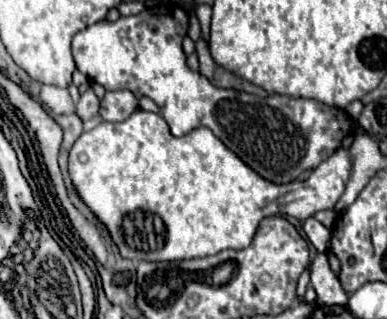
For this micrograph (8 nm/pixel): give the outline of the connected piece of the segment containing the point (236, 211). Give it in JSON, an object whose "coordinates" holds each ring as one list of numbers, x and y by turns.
{"coordinates":[[135,110,123,122,99,122,91,130,83,132,69,152,69,178,79,198,97,216,97,220,109,230,111,240,117,244,123,258,145,260,145,256,131,250,121,234,123,218,129,212,151,212,161,216,165,224,165,246,159,250,161,260,187,260,213,256,225,248,243,250,251,244,259,222,267,216,289,214,299,220,307,220,319,210,333,210,351,174,349,148,335,150,325,162,321,162,309,180,291,184,273,184,253,172,241,162,209,128,195,128,189,134,177,138,169,132,167,122,161,114]]}

